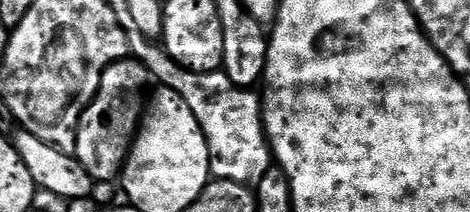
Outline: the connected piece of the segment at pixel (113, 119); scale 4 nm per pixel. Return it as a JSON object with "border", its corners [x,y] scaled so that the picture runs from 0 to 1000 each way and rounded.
{"border":[[[268,278],[236,297],[219,335],[211,429],[198,481],[177,524],[164,585],[164,764],[181,792],[185,825],[204,863],[211,854],[247,858],[255,840],[274,708],[291,656],[313,509],[309,415],[321,396],[315,316],[289,278]]]}

